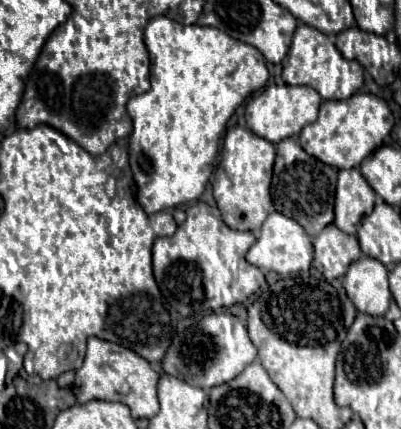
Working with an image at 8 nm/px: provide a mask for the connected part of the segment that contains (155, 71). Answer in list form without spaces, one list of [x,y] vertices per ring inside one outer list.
[[[156,16],[144,30],[144,42],[150,52],[150,90],[128,100],[132,118],[130,134],[130,168],[138,184],[138,202],[152,212],[174,208],[196,200],[214,170],[214,160],[220,146],[220,136],[228,118],[246,100],[248,94],[260,90],[268,80],[264,56],[254,48],[212,26],[186,26],[168,16]]]

